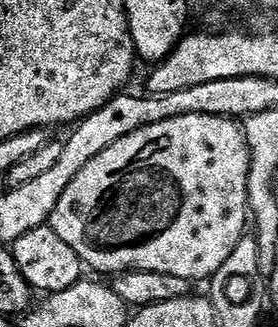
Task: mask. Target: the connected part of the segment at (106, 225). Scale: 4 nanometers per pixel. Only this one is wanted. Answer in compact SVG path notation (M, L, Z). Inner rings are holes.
M185 115L168 121L160 121L156 125L148 125L136 133L128 133L128 137L120 137L116 145L108 145L100 157L92 157L80 173L76 173L76 181L64 189L64 197L56 205L49 226L82 258L87 268L95 267L98 271L107 271L110 277L122 274L123 271L147 271L148 273L172 273L172 277L184 277L191 281L204 279L210 281L220 265L228 260L236 245L247 234L248 227L248 169L250 168L250 150L246 144L246 132L235 120L220 115Z

